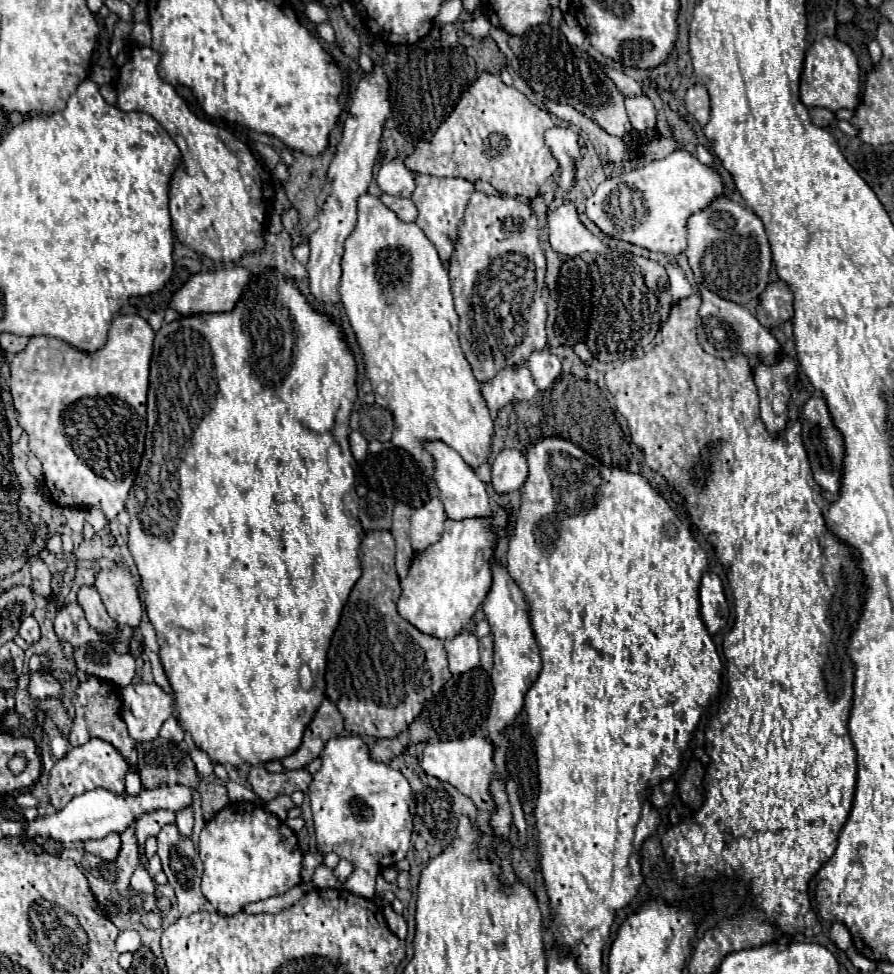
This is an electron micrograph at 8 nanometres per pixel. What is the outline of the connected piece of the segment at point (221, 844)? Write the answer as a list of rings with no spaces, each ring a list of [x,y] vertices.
[[[229,803],[211,821],[207,821],[199,837],[199,855],[203,861],[201,891],[221,917],[233,917],[243,911],[245,905],[283,895],[301,883],[303,853],[299,849],[295,831],[291,831],[271,813],[265,813],[265,809],[257,803]]]

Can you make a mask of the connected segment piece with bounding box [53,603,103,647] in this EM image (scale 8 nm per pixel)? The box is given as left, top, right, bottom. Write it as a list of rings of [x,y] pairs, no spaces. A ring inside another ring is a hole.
[[[67,603],[55,617],[55,633],[61,641],[71,643],[73,647],[83,647],[91,641],[103,641],[103,637],[87,623],[83,609],[77,603]]]

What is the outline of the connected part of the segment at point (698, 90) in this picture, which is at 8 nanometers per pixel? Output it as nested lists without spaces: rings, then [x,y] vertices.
[[[693,85],[687,89],[685,95],[685,107],[687,111],[701,123],[705,125],[710,119],[710,97],[707,89],[703,85]]]

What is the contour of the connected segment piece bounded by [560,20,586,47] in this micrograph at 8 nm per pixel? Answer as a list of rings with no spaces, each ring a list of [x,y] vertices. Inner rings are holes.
[[[564,20],[561,21],[560,28],[568,43],[572,46],[580,46],[586,38],[585,32],[579,26],[572,28]]]

